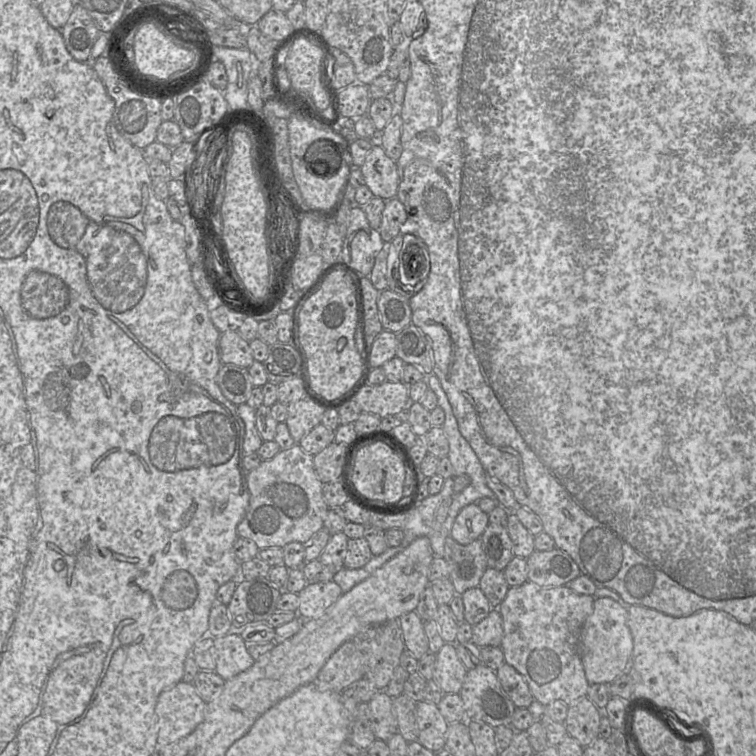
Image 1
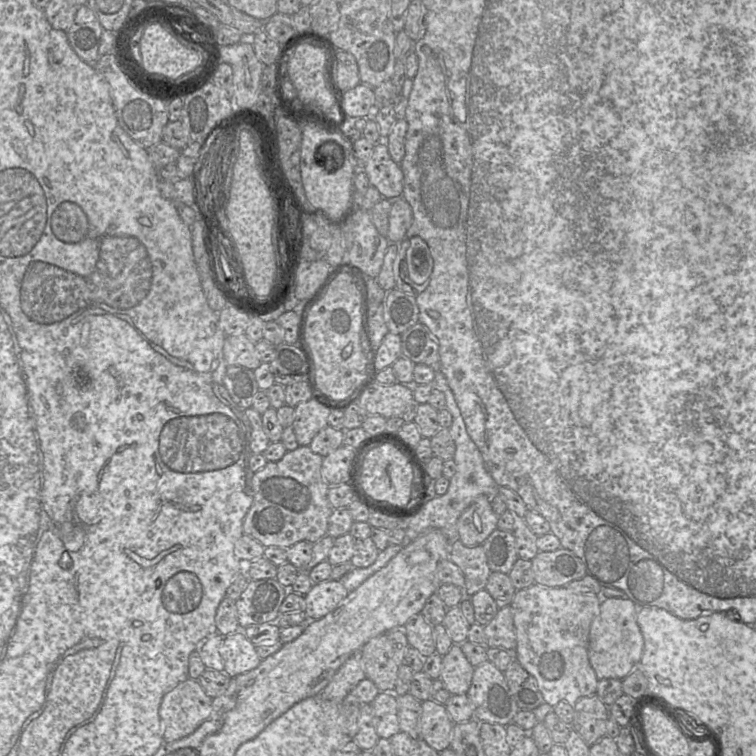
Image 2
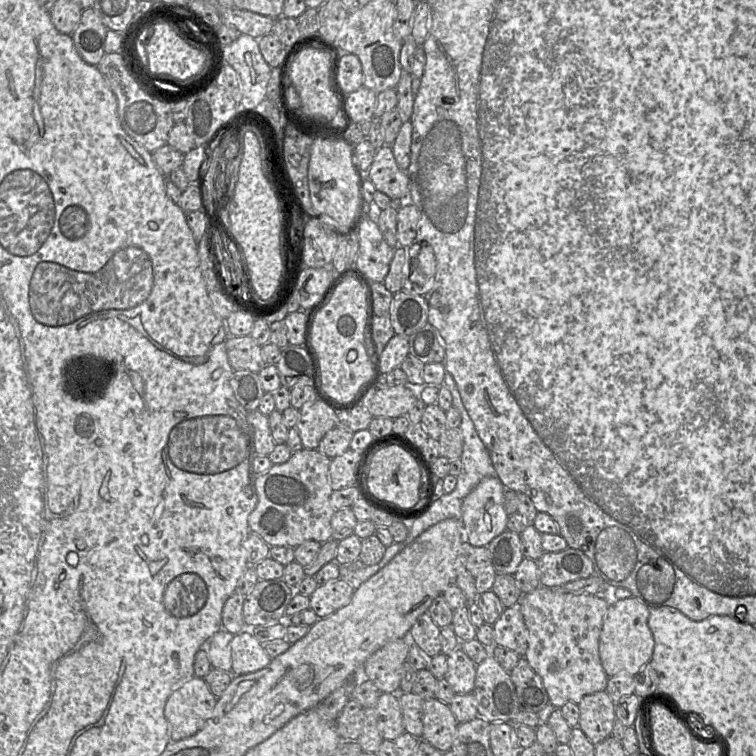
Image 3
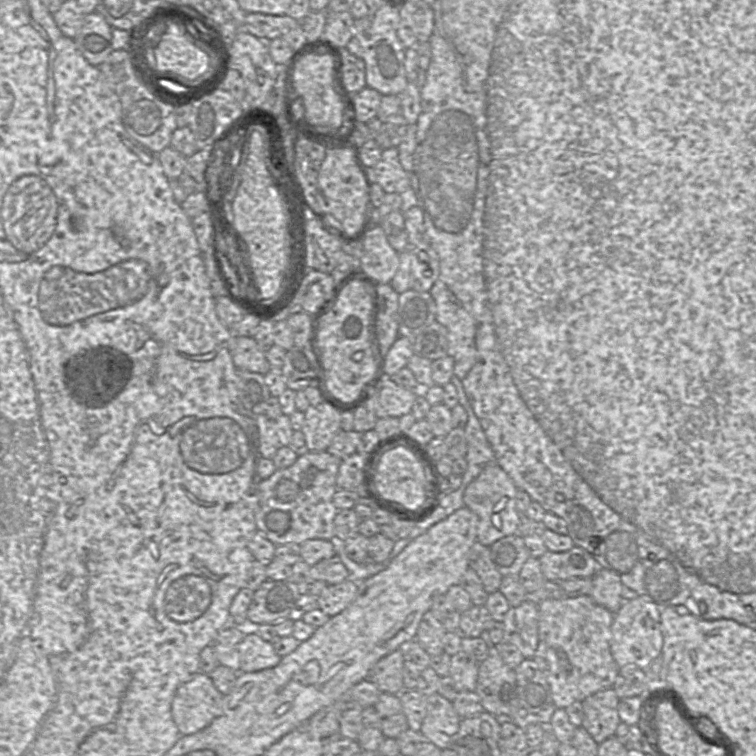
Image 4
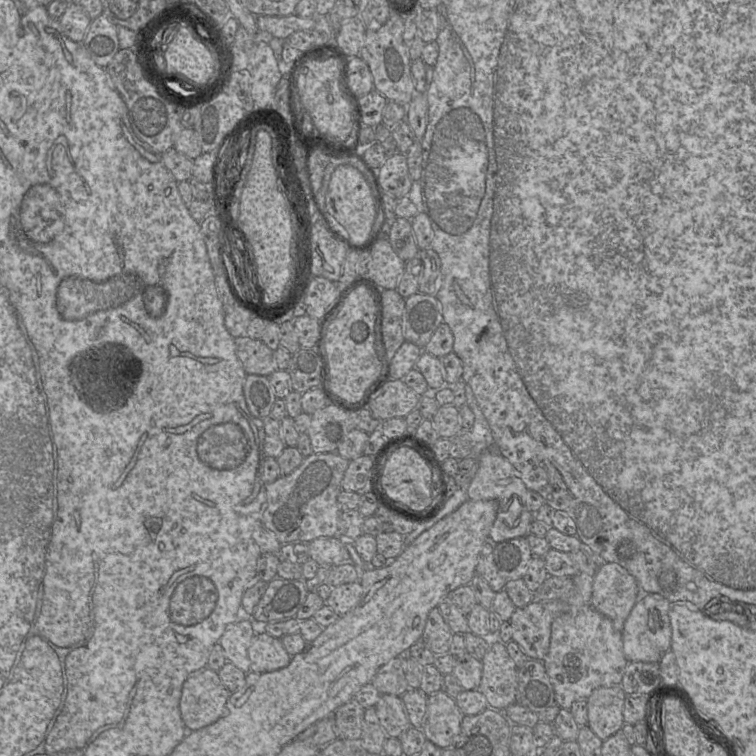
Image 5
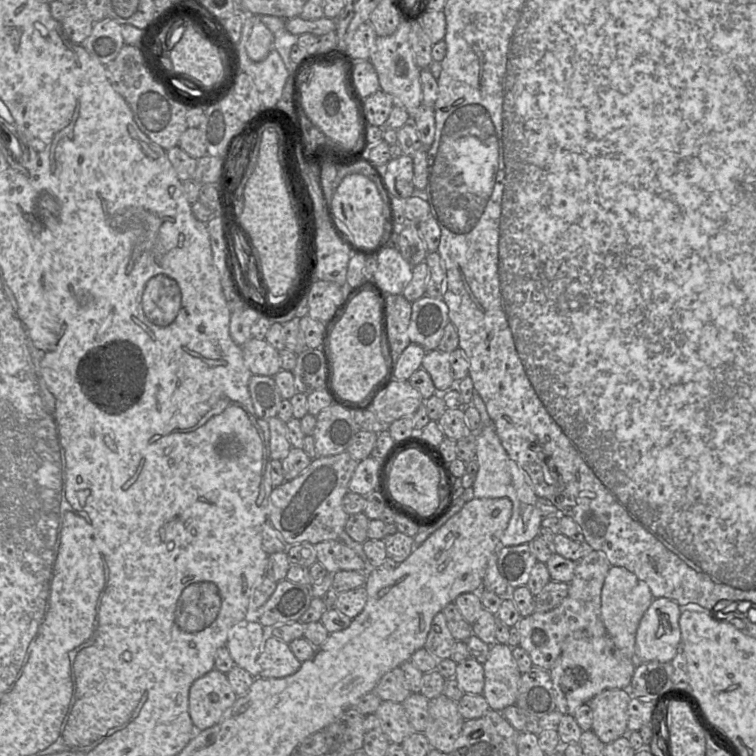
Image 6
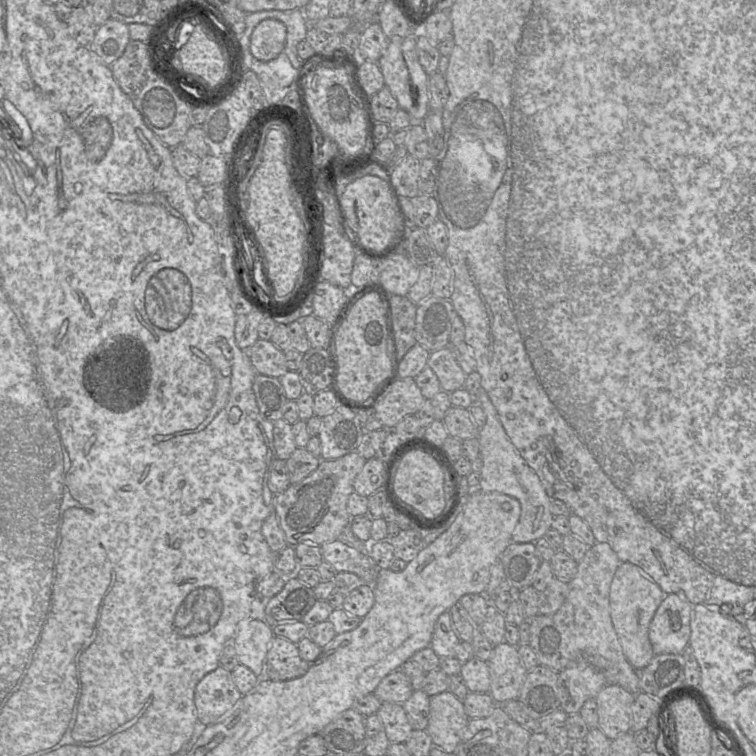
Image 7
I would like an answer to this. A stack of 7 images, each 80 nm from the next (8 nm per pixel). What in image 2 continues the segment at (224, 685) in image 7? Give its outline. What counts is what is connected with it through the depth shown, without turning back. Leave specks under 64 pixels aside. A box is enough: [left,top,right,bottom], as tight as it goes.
[159,679,212,743]

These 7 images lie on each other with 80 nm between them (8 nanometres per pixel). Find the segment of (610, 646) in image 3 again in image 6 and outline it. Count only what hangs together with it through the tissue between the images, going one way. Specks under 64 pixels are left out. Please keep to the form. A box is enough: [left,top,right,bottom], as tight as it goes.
[635,598,681,663]

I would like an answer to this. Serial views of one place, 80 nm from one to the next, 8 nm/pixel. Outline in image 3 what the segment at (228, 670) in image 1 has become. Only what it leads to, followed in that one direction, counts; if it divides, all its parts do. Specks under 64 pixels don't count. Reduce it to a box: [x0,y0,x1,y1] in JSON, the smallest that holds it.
[230,626,272,675]

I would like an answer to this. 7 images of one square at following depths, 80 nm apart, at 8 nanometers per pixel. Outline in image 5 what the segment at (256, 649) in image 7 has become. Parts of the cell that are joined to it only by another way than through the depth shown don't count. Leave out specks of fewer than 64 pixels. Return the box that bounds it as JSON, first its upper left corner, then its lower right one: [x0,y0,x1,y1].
[218,617,255,673]

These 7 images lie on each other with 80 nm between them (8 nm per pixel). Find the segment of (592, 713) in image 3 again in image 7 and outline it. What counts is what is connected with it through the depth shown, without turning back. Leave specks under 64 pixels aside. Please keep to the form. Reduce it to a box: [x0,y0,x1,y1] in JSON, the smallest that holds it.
[597,684,635,741]

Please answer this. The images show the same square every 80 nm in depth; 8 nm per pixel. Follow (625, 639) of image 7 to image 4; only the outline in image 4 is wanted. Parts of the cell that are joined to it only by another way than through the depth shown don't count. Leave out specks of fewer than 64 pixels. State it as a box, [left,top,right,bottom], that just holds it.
[592,568,630,614]

